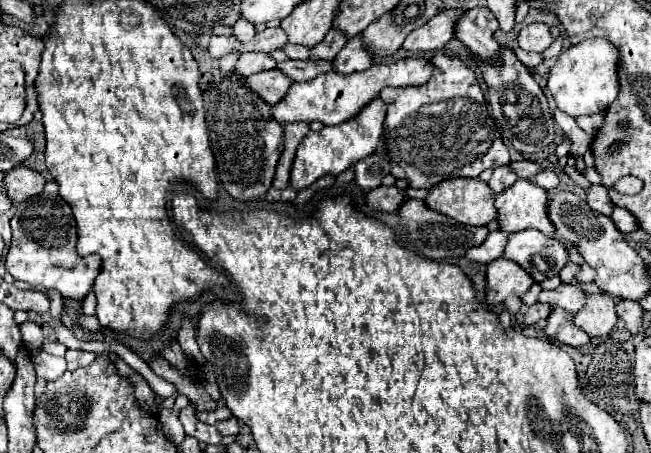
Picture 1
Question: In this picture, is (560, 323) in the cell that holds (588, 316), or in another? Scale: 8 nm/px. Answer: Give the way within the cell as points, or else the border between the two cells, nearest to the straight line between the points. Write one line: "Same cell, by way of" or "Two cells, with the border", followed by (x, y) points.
Two cells, with the border (573, 315), (573, 325), (576, 325), (578, 328), (581, 328), (586, 334), (589, 334), (591, 336), (591, 339)

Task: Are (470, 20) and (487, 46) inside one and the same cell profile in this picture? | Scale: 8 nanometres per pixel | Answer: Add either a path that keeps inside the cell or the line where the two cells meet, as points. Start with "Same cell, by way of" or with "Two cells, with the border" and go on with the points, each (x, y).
Same cell, by way of (478, 35)

